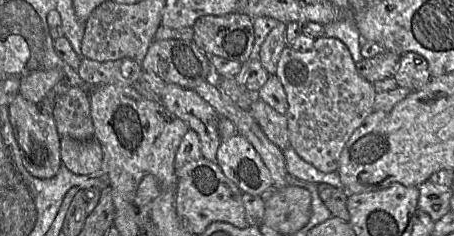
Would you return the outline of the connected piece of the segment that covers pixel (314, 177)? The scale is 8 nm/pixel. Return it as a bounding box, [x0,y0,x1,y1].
[283,146,342,188]

